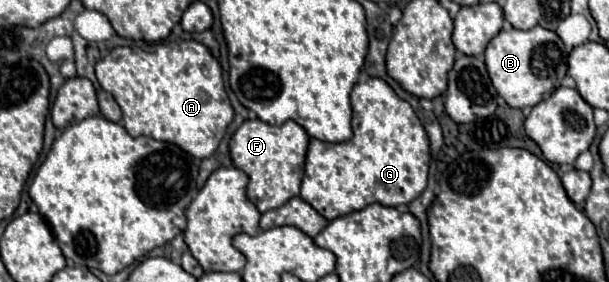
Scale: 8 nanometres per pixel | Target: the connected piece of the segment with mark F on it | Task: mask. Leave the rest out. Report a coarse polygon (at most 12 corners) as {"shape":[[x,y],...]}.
{"shape":[[245,121],[229,141],[265,213],[299,193],[309,135]]}

